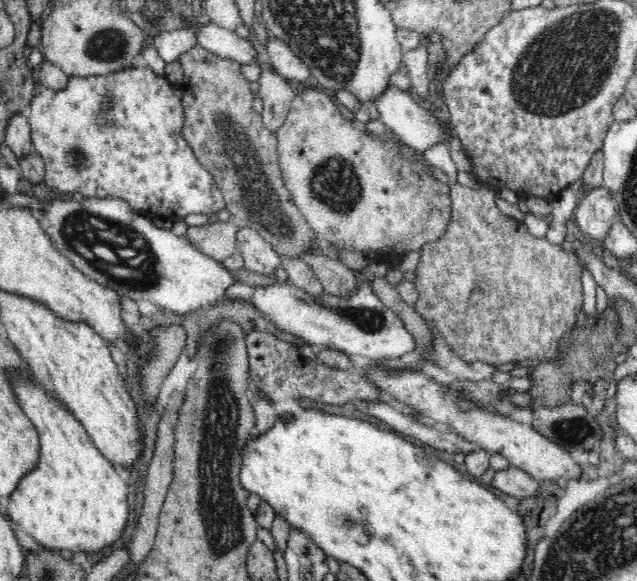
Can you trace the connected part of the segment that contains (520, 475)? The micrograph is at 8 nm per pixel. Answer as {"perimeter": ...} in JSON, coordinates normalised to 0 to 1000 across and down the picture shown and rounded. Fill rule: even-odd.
{"perimeter":[[[797,804],[779,811],[772,835],[780,842],[810,857],[829,857],[838,854],[846,842],[846,828],[840,826],[819,807]]]}

